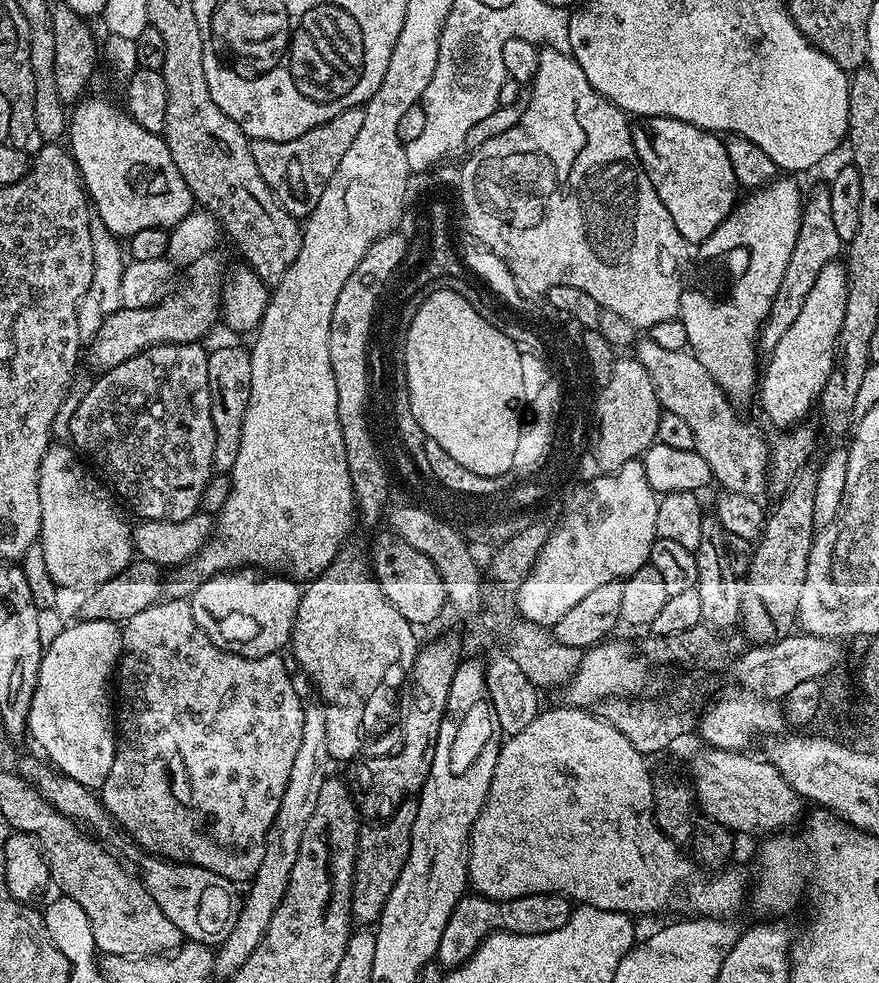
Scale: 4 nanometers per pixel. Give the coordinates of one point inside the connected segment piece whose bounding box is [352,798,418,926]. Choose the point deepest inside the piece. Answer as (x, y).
(383, 850)

